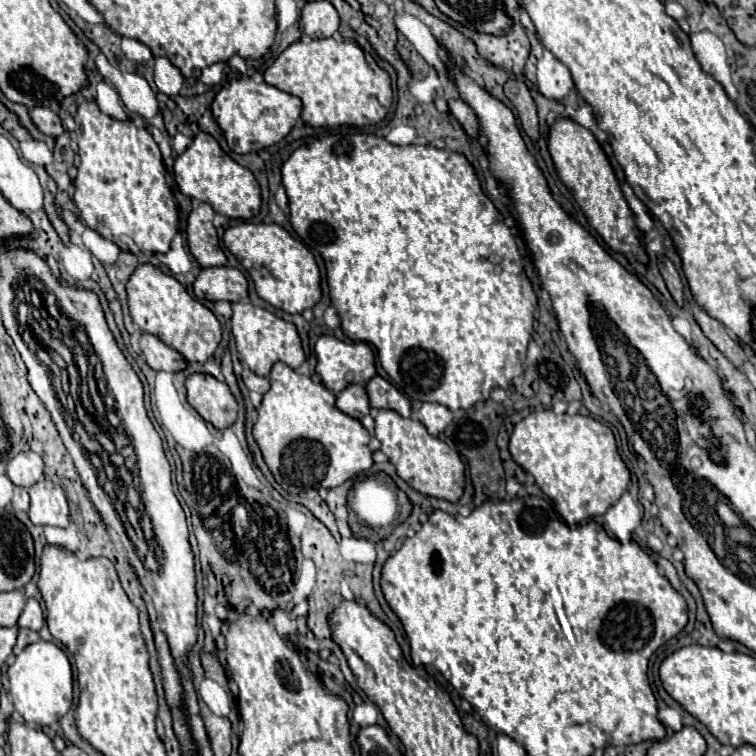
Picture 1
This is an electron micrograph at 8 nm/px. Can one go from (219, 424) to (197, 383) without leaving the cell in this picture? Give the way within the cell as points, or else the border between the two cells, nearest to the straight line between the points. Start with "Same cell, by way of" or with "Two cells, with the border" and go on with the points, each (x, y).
Same cell, by way of (214, 402)

